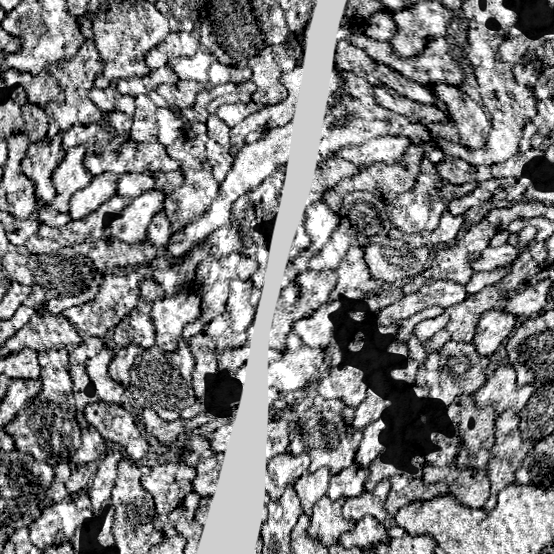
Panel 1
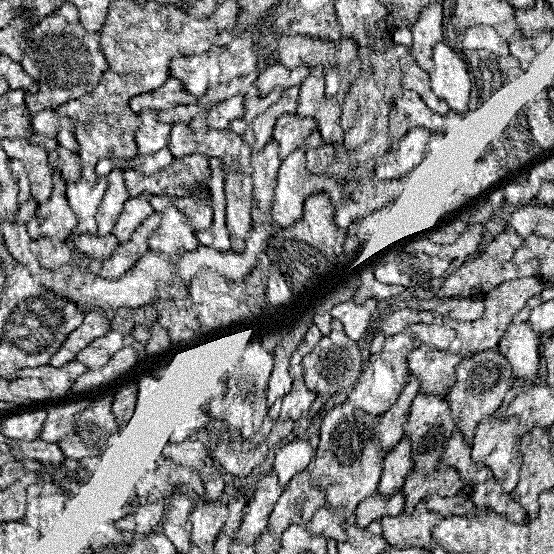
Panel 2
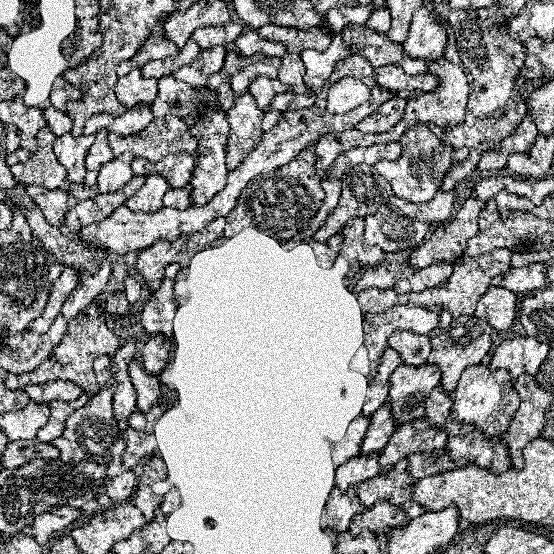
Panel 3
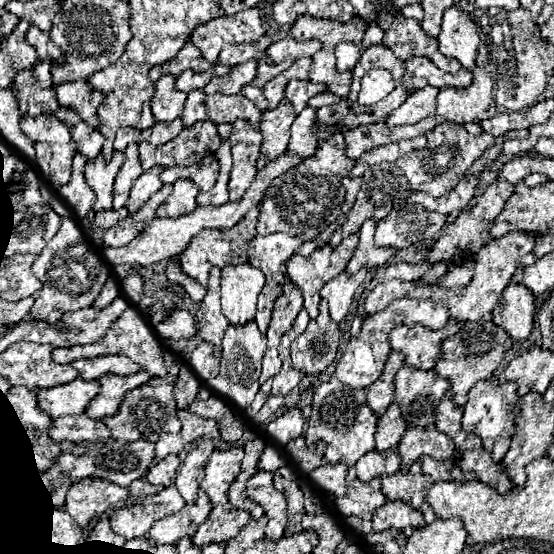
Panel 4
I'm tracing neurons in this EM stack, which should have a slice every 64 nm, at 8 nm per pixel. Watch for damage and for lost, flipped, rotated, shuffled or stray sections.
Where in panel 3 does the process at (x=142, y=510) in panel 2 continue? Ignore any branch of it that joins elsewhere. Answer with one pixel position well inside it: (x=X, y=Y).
(x=120, y=488)

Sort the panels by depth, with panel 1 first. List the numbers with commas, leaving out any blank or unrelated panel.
1, 3, 4, 2

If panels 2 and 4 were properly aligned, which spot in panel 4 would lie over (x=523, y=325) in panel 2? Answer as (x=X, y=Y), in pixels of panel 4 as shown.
(x=516, y=290)

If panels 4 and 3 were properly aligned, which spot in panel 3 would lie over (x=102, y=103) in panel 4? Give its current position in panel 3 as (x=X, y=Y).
(x=71, y=96)

